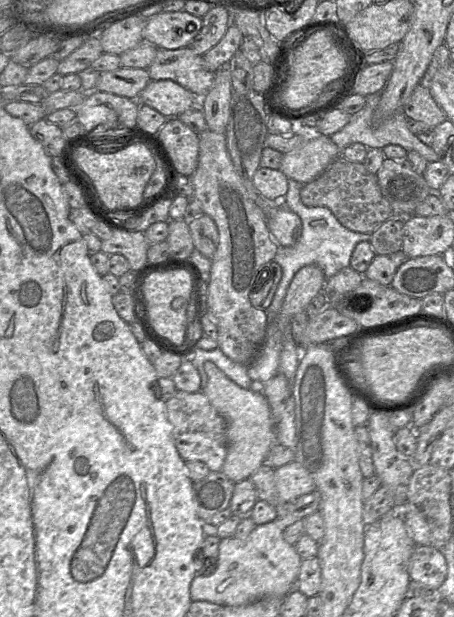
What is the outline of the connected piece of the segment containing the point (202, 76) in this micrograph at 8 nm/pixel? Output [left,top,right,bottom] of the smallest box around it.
[146,46,215,97]

